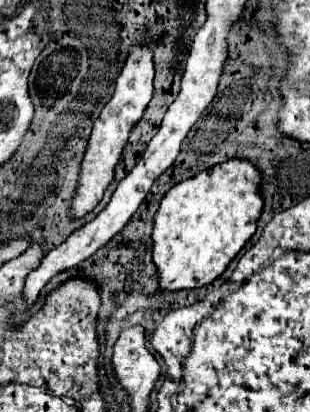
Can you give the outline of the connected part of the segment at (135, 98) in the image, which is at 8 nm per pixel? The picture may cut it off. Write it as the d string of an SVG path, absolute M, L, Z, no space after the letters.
M135 48L129 54L129 58L115 82L115 92L113 92L111 100L105 104L101 116L93 124L89 146L87 146L87 152L85 152L85 158L81 164L77 196L73 200L75 216L87 214L101 200L105 188L113 180L113 168L119 162L119 156L129 138L129 132L135 126L135 122L143 116L151 96L153 96L153 54L147 48Z

